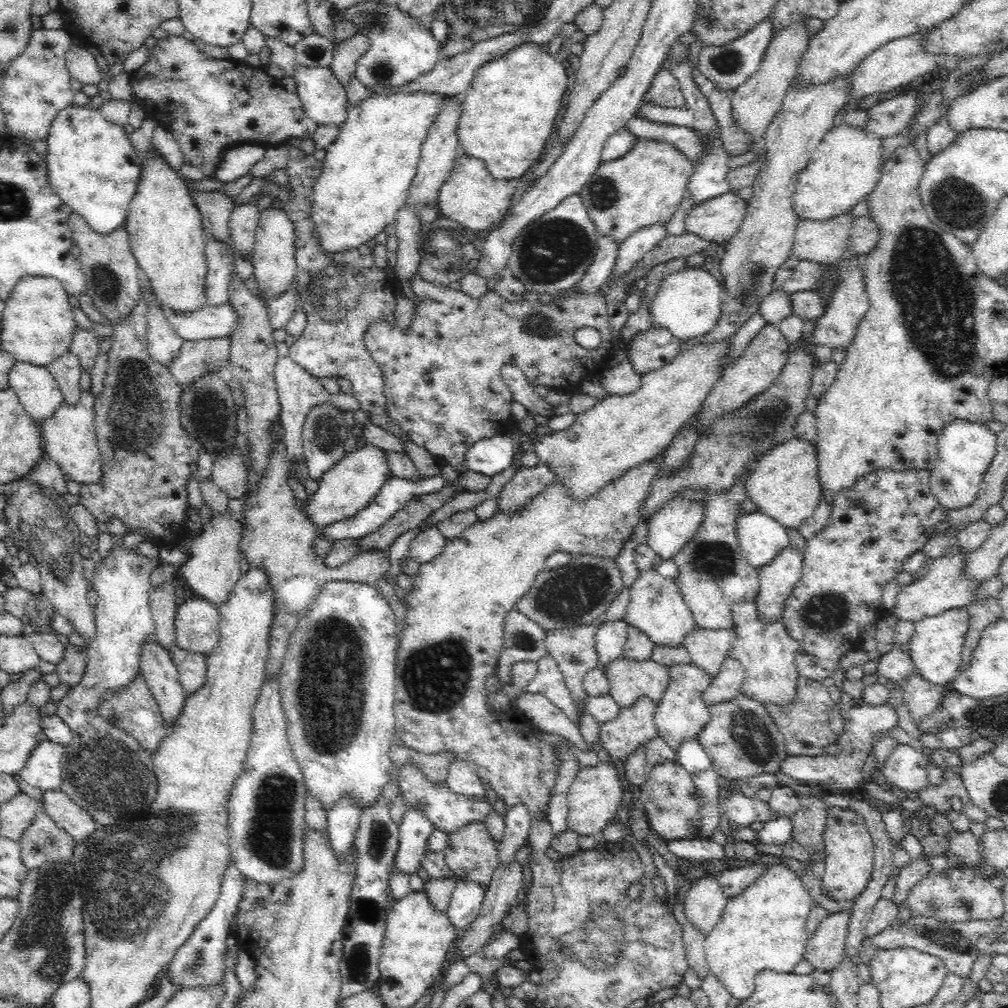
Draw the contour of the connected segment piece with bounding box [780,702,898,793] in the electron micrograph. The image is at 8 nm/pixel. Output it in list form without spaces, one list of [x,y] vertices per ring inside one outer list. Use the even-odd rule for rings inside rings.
[[[864,702],[845,709],[847,721],[844,722],[842,734],[837,736],[838,755],[828,754],[813,757],[786,756],[782,760],[780,770],[794,778],[798,783],[806,785],[819,785],[831,791],[843,790],[859,793],[866,782],[862,781],[862,762],[866,760],[866,752],[872,750],[881,733],[897,725],[896,711],[886,702],[880,706],[870,706]],[[879,732],[879,733],[878,733]]]

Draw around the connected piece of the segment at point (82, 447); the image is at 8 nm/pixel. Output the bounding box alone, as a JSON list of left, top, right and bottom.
[41,391,102,486]

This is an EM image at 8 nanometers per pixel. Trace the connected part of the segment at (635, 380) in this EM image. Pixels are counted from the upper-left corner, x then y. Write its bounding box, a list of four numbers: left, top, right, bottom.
[598,360,641,396]

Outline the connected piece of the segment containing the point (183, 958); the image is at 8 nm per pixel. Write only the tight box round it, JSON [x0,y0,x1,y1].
[166,858,245,990]

